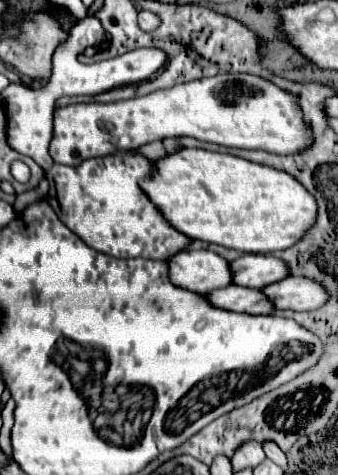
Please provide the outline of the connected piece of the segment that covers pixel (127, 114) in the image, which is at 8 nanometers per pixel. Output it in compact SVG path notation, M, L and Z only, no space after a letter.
M219 74L131 100L55 108L49 156L57 164L79 166L87 158L109 156L119 150L137 150L149 142L179 136L273 154L295 154L297 150L305 150L313 140L309 126L301 120L297 98L289 92L259 76Z

